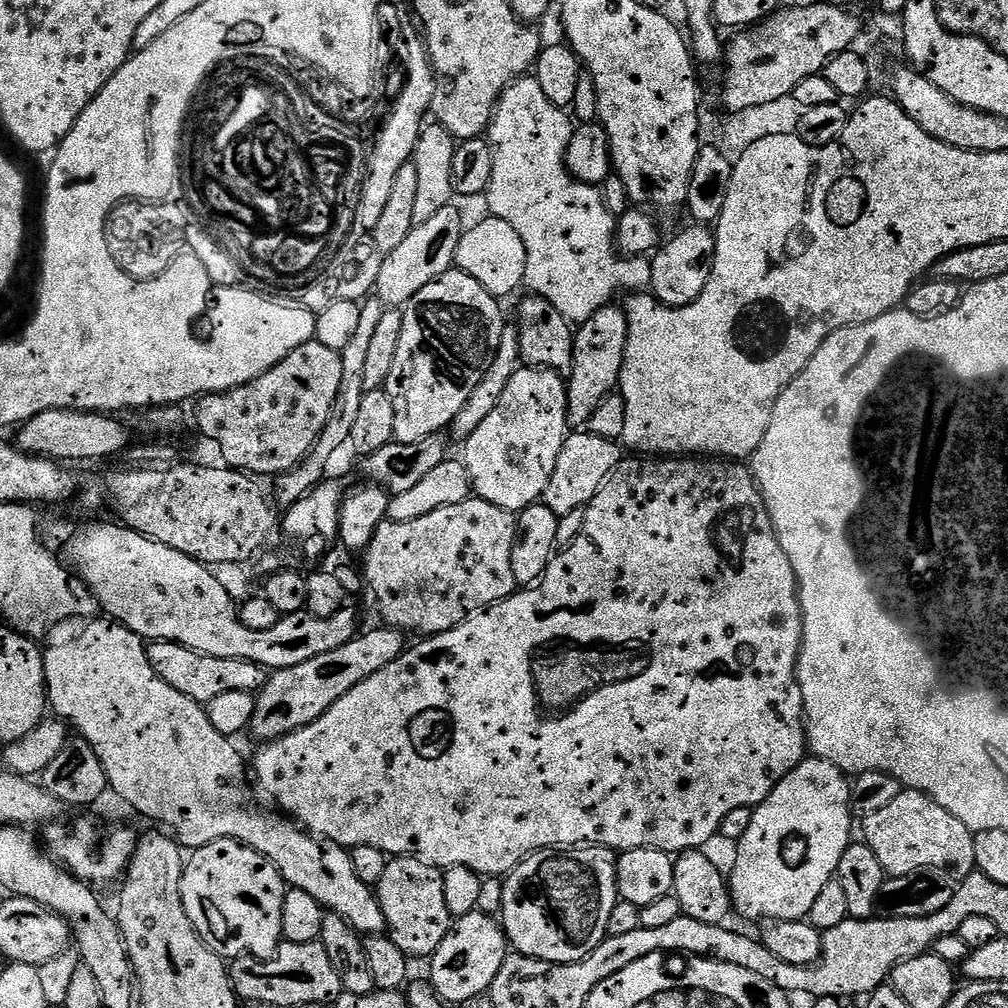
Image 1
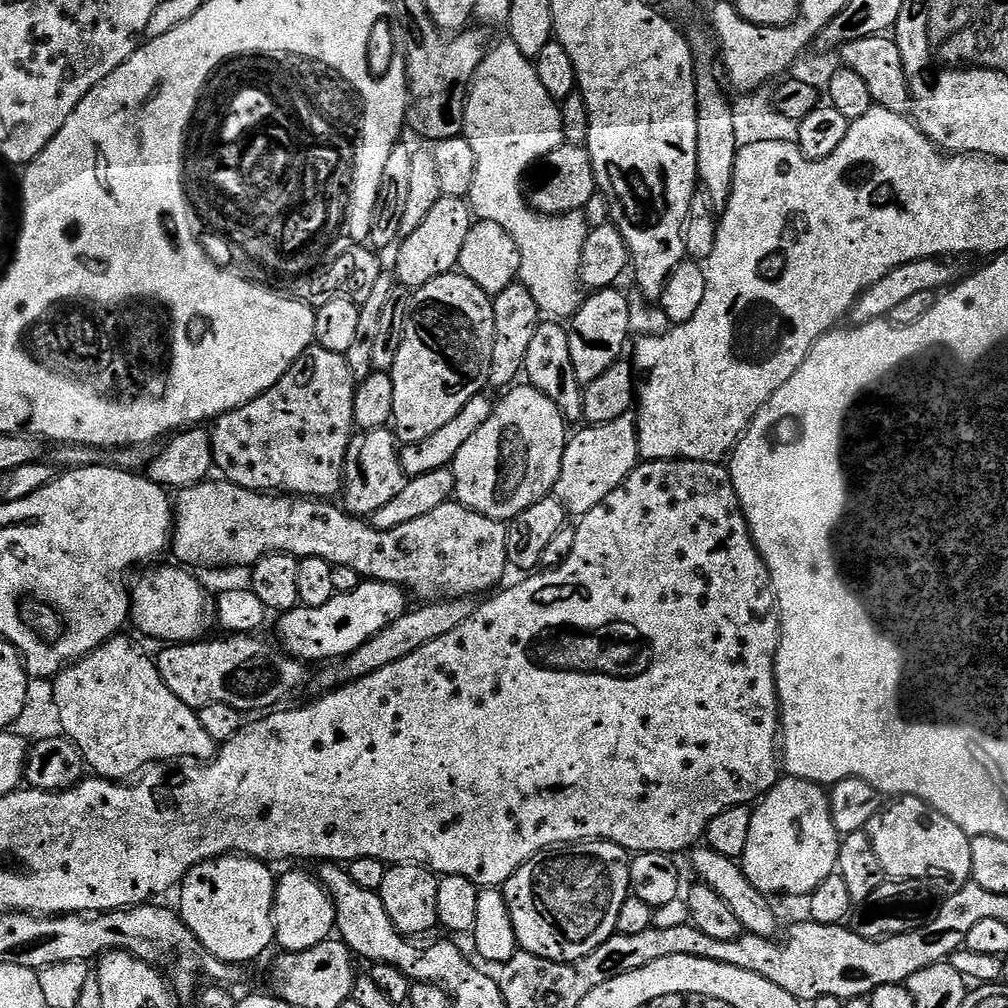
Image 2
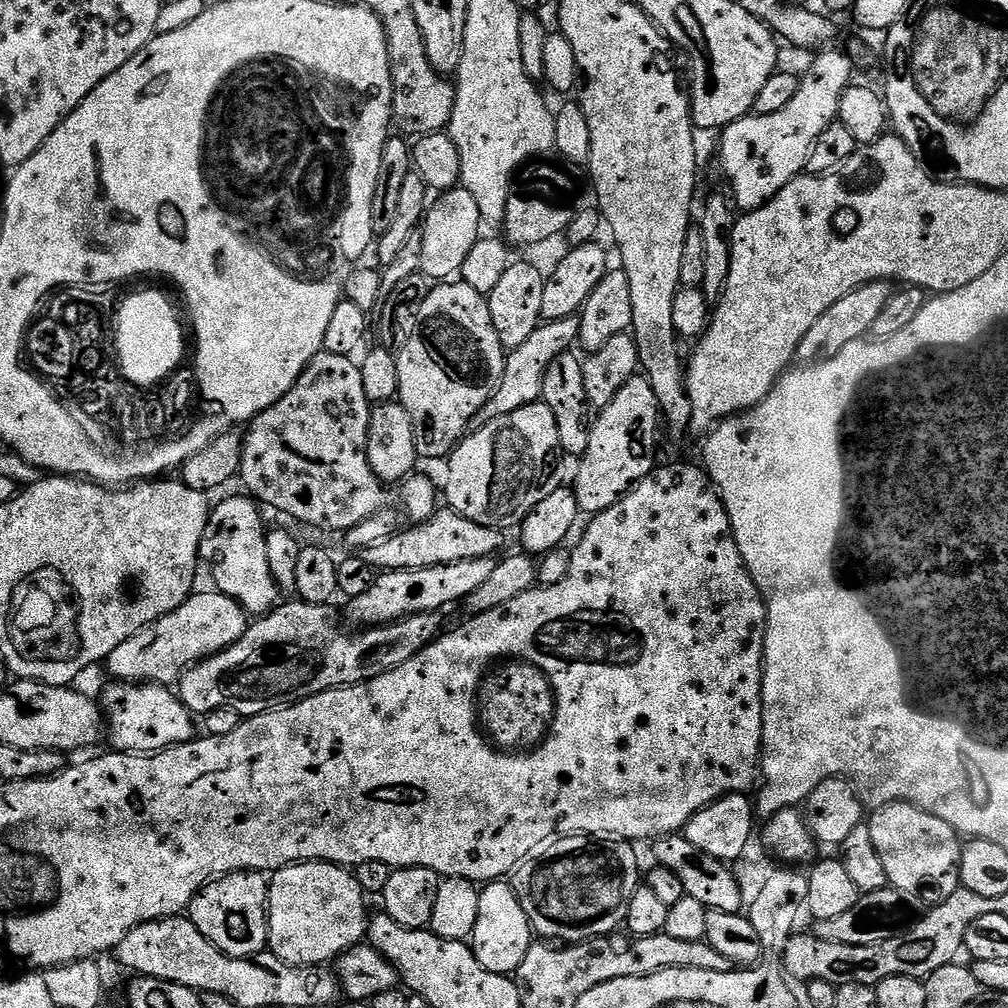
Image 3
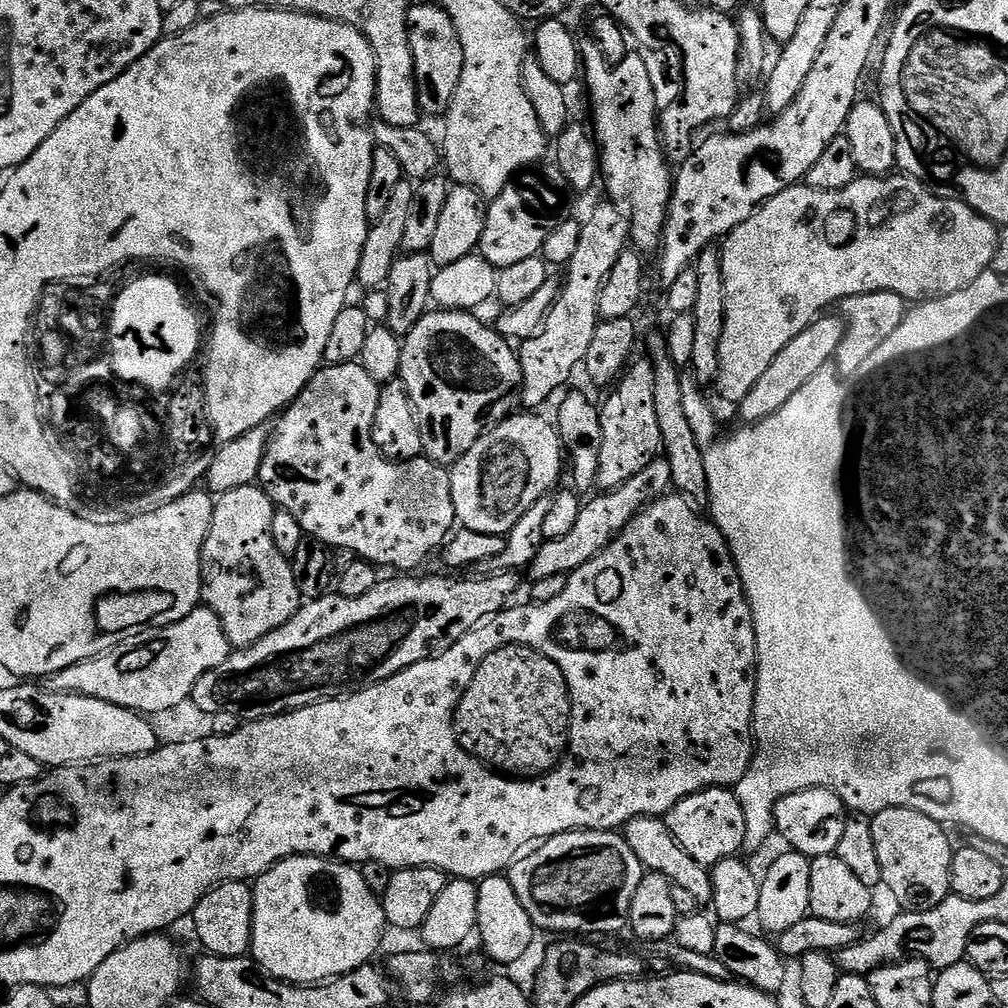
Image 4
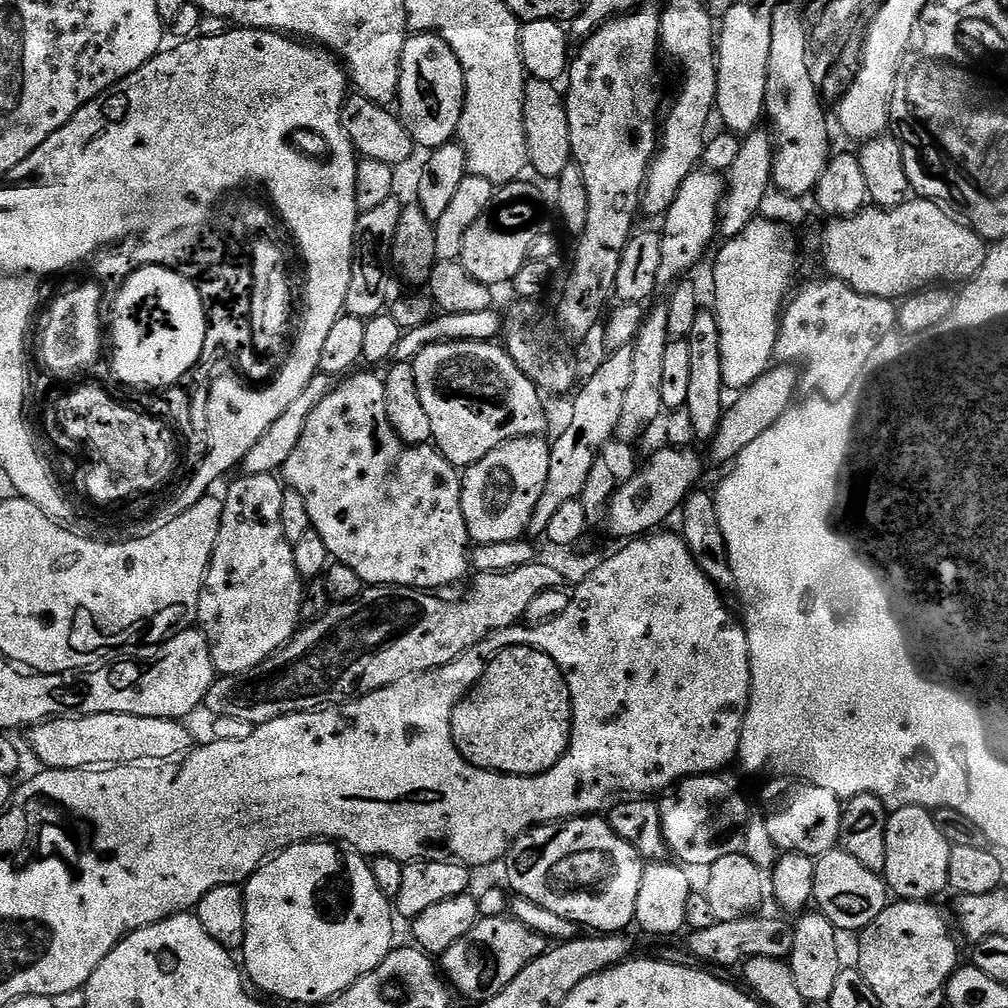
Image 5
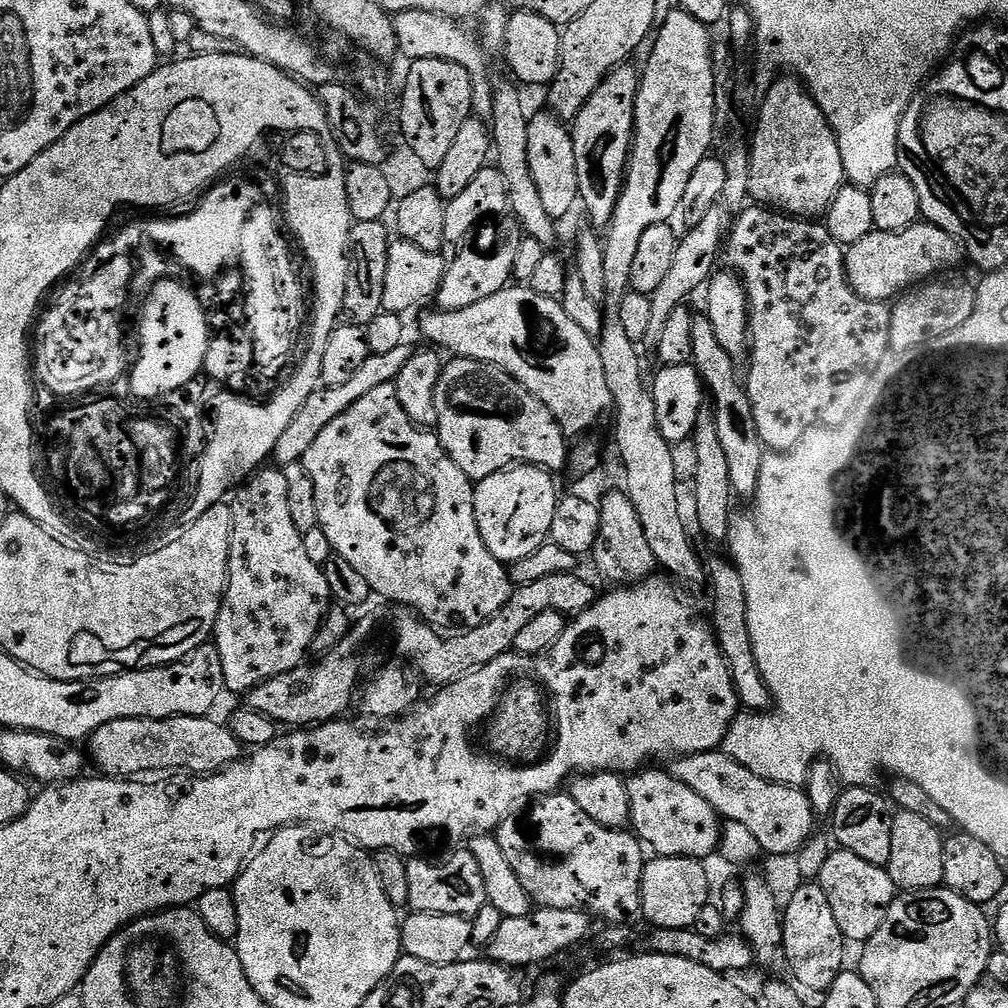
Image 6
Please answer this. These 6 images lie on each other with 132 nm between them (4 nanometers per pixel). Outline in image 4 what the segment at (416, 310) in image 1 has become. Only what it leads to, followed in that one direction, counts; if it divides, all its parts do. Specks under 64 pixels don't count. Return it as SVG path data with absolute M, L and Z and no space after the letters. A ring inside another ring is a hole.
M428 310L402 340L399 380L408 391L422 434L423 455L436 464L451 466L493 424L507 420L518 408L518 389L523 385L517 349L505 340L491 323L483 324L472 310Z

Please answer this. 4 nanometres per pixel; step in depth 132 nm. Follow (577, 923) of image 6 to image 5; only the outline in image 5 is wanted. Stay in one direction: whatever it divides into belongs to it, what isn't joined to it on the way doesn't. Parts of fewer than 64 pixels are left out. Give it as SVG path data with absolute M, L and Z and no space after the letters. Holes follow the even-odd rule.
M511 915L481 916L470 934L463 936L439 957L438 964L445 981L459 995L461 992L466 999L473 1000L473 1005L479 1006L502 994L502 990L506 990L506 986L510 986L510 982L514 982L514 978L518 978L518 974L522 974L522 970L547 952L549 947L547 939Z

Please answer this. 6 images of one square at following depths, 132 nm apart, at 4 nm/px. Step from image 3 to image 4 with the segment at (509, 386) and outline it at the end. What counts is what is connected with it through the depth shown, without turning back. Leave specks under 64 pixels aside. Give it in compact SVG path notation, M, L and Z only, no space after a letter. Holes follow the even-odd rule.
M607 203L598 205L588 217L583 217L580 237L576 239L576 249L566 265L568 277L562 280L559 297L552 304L540 331L519 345L520 369L524 379L522 404L528 407L525 409L540 410L571 378L572 371L583 365L586 350L590 350L590 341L594 338L594 330L602 322L598 302L604 280L610 270L614 270L614 262L618 262L630 244L629 217L615 203Z

